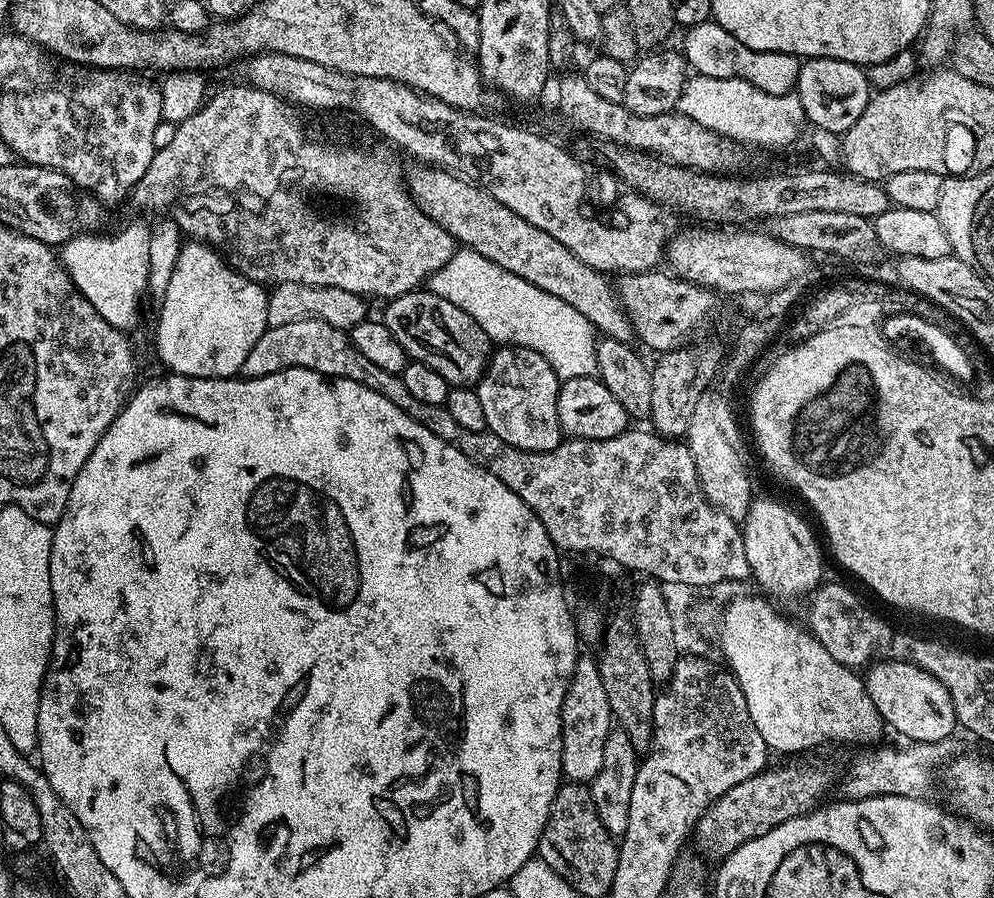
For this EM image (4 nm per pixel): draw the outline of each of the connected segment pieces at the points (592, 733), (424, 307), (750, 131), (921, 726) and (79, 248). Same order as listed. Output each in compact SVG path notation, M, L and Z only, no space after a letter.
M577 655L574 674L568 683L566 698L560 711L562 734L562 773L565 781L587 785L602 770L602 754L606 738L614 730L610 698L606 698L606 686L602 686L602 674L595 655Z
M427 290L394 296L385 304L388 305L384 308L382 322L390 334L398 338L398 346L406 350L409 361L421 360L430 370L438 370L450 386L472 386L483 376L494 344L466 310L458 310L454 302L446 302L446 298L438 298L438 294Z
M696 74L685 79L676 108L681 116L698 122L698 126L706 126L706 130L714 130L719 136L745 146L757 144L760 148L784 148L794 143L800 131L804 128L804 132L806 128L802 102L795 91L775 96L756 89L746 80L734 78L710 78Z
M882 660L873 663L867 669L863 681L870 694L870 702L874 702L874 706L880 717L884 719L885 725L891 731L893 728L898 735L905 736L903 738L905 741L918 744L939 744L947 741L949 739L947 736L952 731L957 731L954 702L950 702L950 694L946 690L946 686L942 686L942 682L938 682L938 678L934 678L934 674L922 670L916 664L907 664L901 660Z
M128 224L117 236L96 235L100 234L81 234L62 245L64 269L77 290L110 326L129 330L140 316L140 299L148 292L152 237L149 225Z

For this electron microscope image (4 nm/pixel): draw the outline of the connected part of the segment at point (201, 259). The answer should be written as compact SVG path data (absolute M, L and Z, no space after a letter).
M188 242L178 254L170 286L159 301L156 352L169 373L194 378L226 380L240 371L254 342L269 328L265 285L236 271L210 244Z

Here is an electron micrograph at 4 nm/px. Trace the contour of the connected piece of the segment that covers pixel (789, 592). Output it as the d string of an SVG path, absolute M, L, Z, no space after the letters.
M753 499L742 522L746 562L750 562L751 579L760 583L759 591L780 600L807 597L822 583L824 560L820 557L820 544L812 528L792 508L776 500Z

